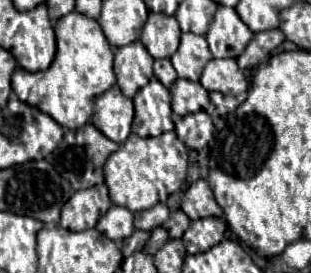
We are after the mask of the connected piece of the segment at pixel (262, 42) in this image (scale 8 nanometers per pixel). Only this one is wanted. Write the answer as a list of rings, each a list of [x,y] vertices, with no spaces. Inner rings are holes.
[[[270,29],[270,31],[262,31],[256,33],[252,37],[252,41],[248,43],[248,47],[244,49],[244,53],[238,57],[238,67],[240,69],[250,69],[256,67],[258,63],[266,61],[268,55],[284,41],[284,33],[280,29]]]

